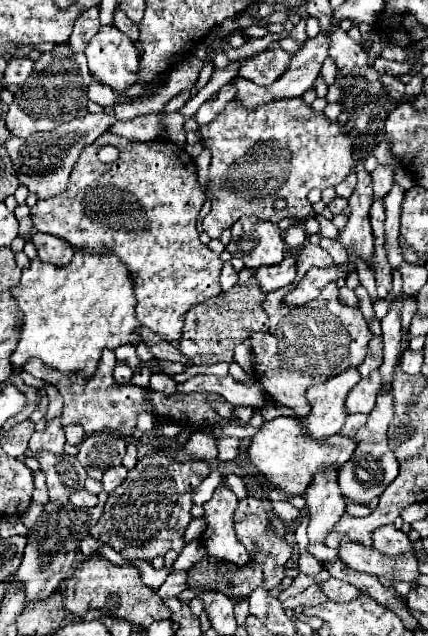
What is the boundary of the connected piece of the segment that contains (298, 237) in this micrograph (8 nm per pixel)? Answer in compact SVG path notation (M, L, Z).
M295 225L295 227L291 227L291 229L285 231L285 241L287 241L291 253L293 253L297 247L301 247L301 243L305 241L305 237L307 237L307 233L303 231L301 225Z

